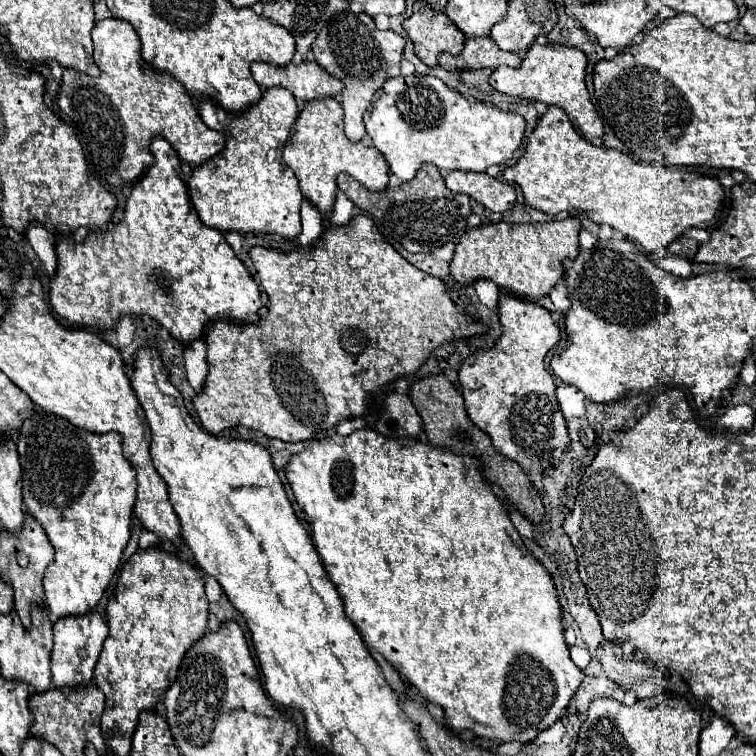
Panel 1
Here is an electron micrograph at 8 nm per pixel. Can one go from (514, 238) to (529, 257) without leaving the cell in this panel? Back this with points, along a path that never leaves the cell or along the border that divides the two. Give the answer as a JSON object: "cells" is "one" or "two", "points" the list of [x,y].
{"cells":"one","points":[[528,243]]}

